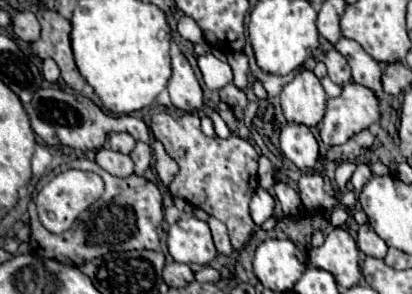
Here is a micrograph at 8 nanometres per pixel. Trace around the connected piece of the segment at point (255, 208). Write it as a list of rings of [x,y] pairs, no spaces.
[[[258,188],[256,194],[252,196],[252,202],[250,202],[250,216],[256,224],[262,224],[264,220],[268,220],[274,212],[274,198],[264,190],[264,188]]]

